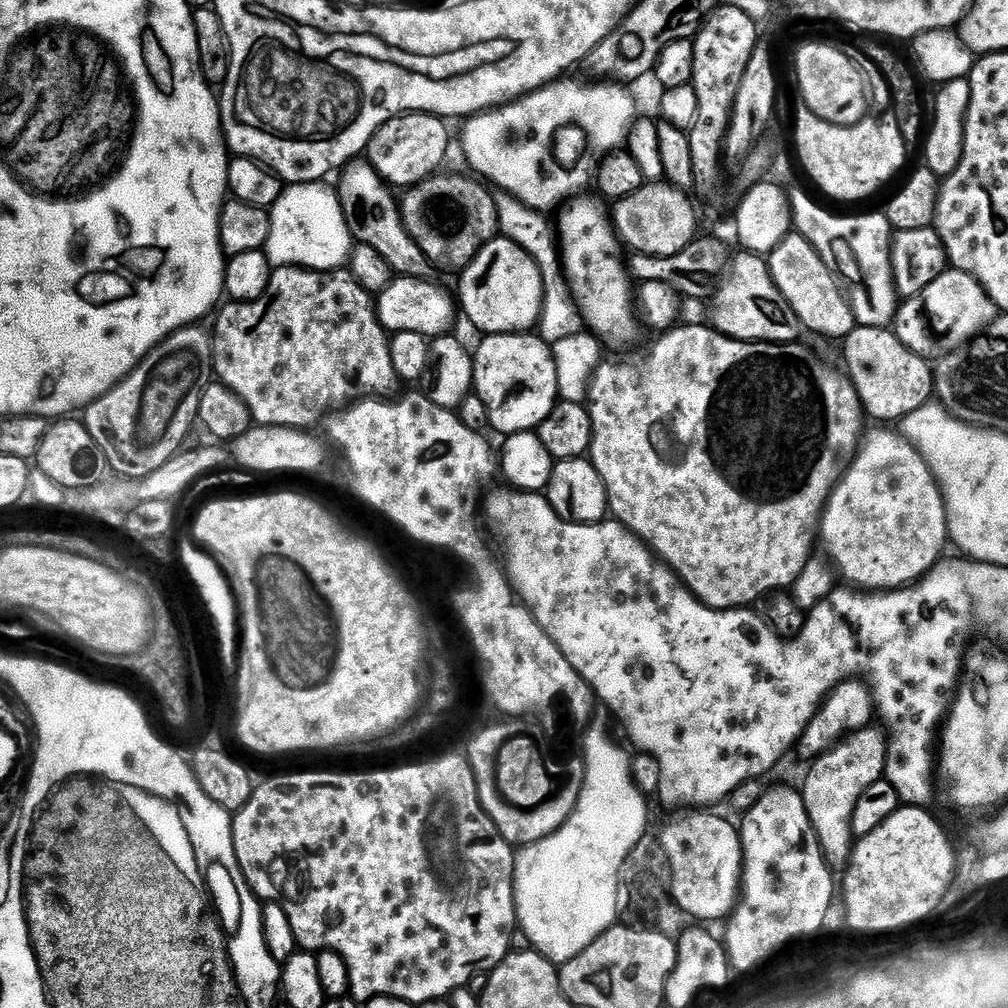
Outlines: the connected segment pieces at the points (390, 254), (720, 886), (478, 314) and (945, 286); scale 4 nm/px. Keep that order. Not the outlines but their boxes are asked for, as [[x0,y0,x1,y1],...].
[[338,158,434,280],[658,810,744,920],[458,240,544,336],[894,270,998,358]]

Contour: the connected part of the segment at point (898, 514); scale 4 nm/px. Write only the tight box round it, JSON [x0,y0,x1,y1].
[818,427,950,594]

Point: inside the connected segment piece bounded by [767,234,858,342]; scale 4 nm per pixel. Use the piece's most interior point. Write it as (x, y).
(815, 293)

